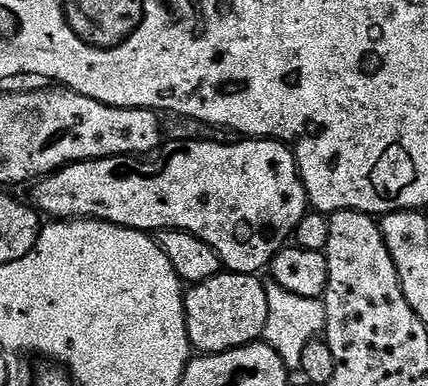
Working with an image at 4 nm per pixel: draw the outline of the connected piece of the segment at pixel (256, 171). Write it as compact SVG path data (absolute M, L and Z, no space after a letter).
M246 137L242 143L214 143L204 139L190 139L187 143L167 142L157 153L149 157L135 157L132 155L117 155L111 159L88 159L85 163L71 163L62 168L61 171L55 171L41 184L42 192L39 193L38 199L42 202L41 210L47 211L50 217L58 221L67 219L102 219L105 223L114 223L118 227L131 227L137 231L147 233L157 233L159 231L183 231L192 233L200 237L220 257L223 268L228 271L235 271L241 275L258 275L265 272L274 259L277 251L282 250L291 242L296 228L300 221L308 214L308 200L306 190L302 184L302 178L298 172L298 163L294 159L294 152L284 143L279 143L276 139L260 139L257 137Z

